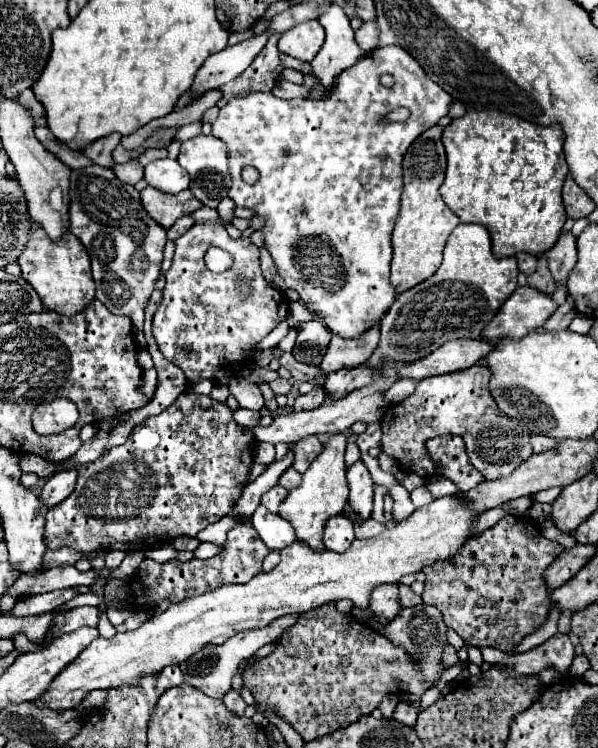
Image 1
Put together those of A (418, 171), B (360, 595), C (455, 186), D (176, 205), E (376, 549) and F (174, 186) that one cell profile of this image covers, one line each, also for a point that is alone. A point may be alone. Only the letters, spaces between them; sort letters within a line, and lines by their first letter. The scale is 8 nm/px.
A
B E
C
D
F

